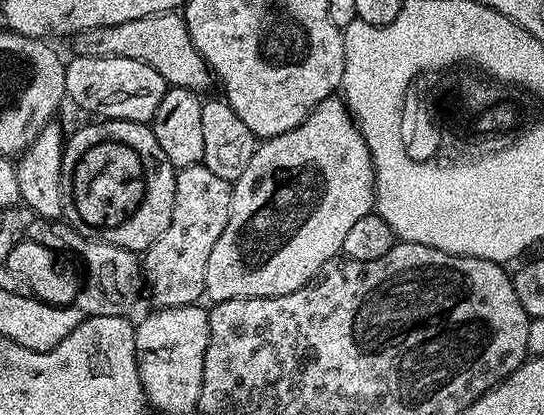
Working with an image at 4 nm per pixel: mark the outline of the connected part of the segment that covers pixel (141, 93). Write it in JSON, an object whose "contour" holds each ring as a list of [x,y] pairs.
{"contour":[[[72,57],[72,62],[66,63],[67,75],[65,84],[67,85],[66,97],[71,98],[83,110],[88,110],[91,116],[98,116],[100,119],[124,118],[126,122],[150,123],[157,112],[157,104],[168,90],[167,82],[149,64],[141,64],[141,60],[125,60],[124,58],[80,58]]]}

